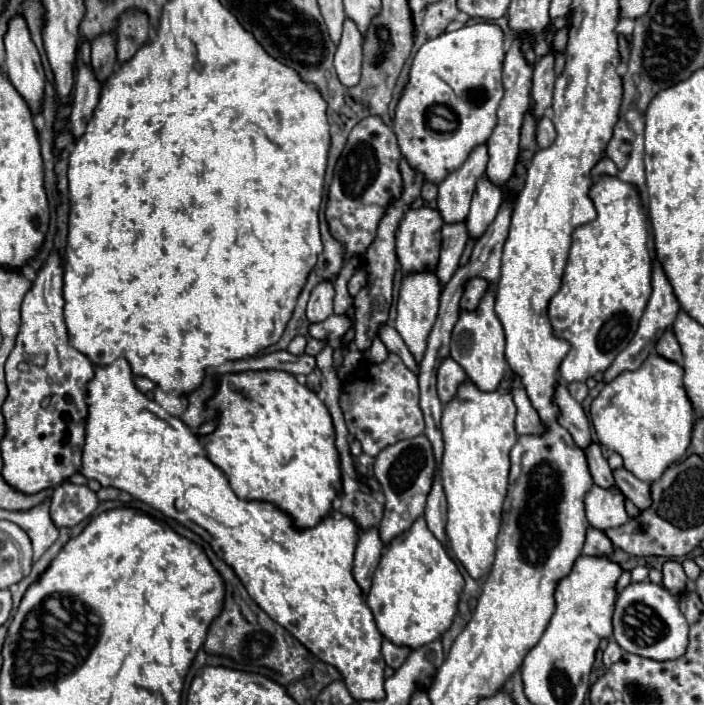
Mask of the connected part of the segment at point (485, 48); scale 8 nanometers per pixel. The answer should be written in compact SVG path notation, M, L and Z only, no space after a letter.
M477 21L467 27L461 27L451 33L443 33L437 39L427 41L413 59L409 85L397 105L393 131L397 135L403 157L425 173L427 181L439 183L451 171L455 171L471 153L471 149L479 143L485 143L497 123L495 111L503 97L503 81L501 69L505 59L503 47L503 31L493 21Z

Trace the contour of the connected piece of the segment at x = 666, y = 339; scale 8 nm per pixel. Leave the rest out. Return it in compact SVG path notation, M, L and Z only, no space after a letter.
M667 329L667 331L659 337L659 341L657 341L657 345L655 345L655 351L657 351L661 357L669 359L669 361L675 361L675 363L681 363L681 361L683 361L683 357L681 357L681 347L679 347L679 343L677 343L677 339L675 339L675 335L673 335L671 329Z

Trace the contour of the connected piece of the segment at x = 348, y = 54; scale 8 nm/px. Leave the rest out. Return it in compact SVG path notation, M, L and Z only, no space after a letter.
M345 19L343 35L335 53L335 69L337 69L339 81L345 87L353 87L359 83L361 43L363 43L363 35L359 33L359 29L355 27L355 23L351 23L351 19Z

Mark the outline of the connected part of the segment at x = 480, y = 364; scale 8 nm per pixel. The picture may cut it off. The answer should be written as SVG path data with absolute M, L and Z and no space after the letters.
M493 287L487 289L481 303L473 311L461 311L459 321L451 335L451 357L465 369L467 377L481 389L493 391L497 389L499 381L507 371L505 361L505 335L501 321L495 315L495 291Z

